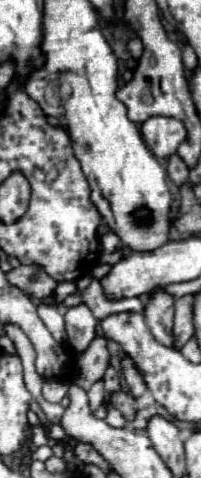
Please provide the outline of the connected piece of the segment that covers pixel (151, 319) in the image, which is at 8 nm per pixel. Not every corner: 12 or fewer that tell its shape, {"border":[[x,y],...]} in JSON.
{"border":[[157,289],[145,305],[153,337],[171,347],[175,299]]}

